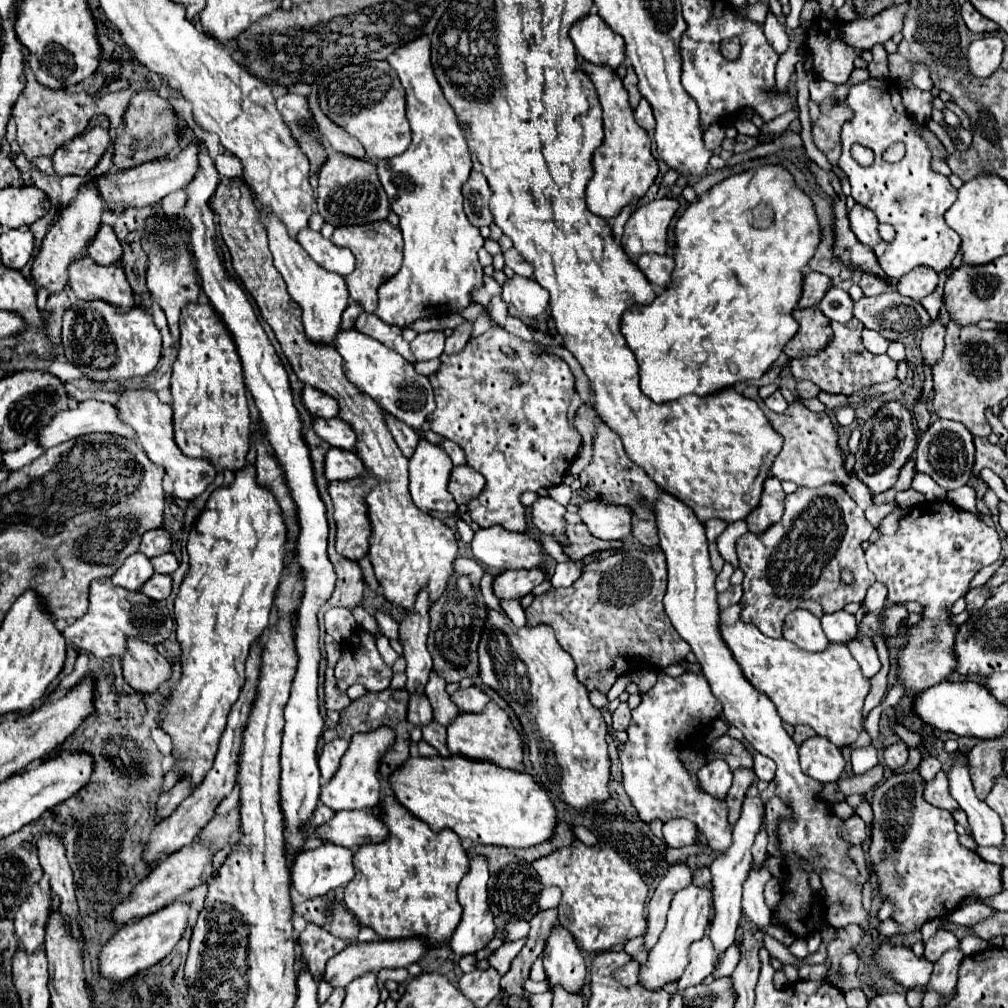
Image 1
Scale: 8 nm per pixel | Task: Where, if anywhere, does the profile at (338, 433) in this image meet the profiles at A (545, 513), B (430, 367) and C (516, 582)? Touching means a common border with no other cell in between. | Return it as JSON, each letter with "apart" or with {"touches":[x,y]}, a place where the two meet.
{"A":"apart","B":"apart","C":"apart"}

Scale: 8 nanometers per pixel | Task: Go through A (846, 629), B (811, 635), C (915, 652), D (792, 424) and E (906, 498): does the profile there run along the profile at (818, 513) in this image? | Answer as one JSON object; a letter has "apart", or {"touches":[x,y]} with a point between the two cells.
{"A":{"touches":[834,611]},"B":{"touches":[783,620]},"C":{"touches":[868,567]},"D":{"touches":[840,486]},"E":"apart"}

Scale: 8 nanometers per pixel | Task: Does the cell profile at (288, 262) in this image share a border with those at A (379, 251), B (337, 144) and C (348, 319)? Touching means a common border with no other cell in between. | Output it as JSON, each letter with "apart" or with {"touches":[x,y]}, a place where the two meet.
{"A":{"touches":[347,289]},"B":"apart","C":{"touches":[341,316]}}

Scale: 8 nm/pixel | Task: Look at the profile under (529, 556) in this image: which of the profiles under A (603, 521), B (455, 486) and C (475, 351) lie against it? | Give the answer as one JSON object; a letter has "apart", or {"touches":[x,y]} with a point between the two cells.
{"A":"apart","B":"apart","C":{"touches":[503,527]}}

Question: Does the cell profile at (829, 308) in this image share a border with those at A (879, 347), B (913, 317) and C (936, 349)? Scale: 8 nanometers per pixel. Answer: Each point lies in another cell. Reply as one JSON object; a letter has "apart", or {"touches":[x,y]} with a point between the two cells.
{"A":"apart","B":{"touches":[852,310]},"C":"apart"}

